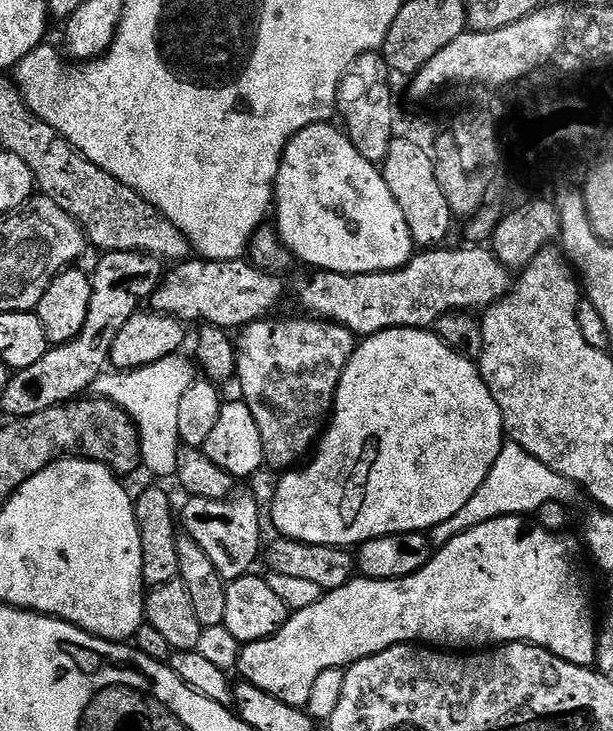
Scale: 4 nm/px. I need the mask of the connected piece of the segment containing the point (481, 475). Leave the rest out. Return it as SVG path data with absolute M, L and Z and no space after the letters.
M426 328L382 330L373 336L363 337L357 343L354 354L340 379L330 423L321 435L310 459L299 470L285 471L281 475L284 477L277 482L276 497L272 500L272 524L280 531L277 533L287 540L347 549L379 536L393 536L399 532L427 533L442 522L446 522L446 518L454 518L454 514L458 514L458 510L462 510L462 506L466 506L466 502L470 502L470 498L474 498L474 494L480 489L482 482L486 482L494 462L498 462L498 454L505 442L506 433L502 410L498 406L498 402L494 402L494 394L490 394L475 359L463 356L436 335L435 331Z

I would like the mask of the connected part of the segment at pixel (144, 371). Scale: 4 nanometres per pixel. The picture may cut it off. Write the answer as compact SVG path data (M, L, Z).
M182 354L167 356L150 366L136 368L134 371L121 372L119 370L104 371L93 384L93 393L101 399L112 400L119 408L126 410L137 424L140 434L140 454L143 467L160 478L176 476L178 458L182 451L180 435L178 434L178 409L182 397L196 379L195 365L191 364Z

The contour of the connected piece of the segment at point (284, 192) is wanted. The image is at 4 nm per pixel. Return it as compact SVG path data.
M335 123L306 126L286 146L274 189L274 221L283 243L313 269L342 274L392 272L414 255L414 241L402 206L390 194L383 171L354 146L347 132Z

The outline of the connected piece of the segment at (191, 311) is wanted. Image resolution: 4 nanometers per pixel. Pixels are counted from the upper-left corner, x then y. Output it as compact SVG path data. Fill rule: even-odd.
M189 258L177 263L153 293L150 304L155 311L178 320L200 320L227 330L243 330L256 320L271 317L284 300L284 280L271 271L258 268L247 259L209 260Z

